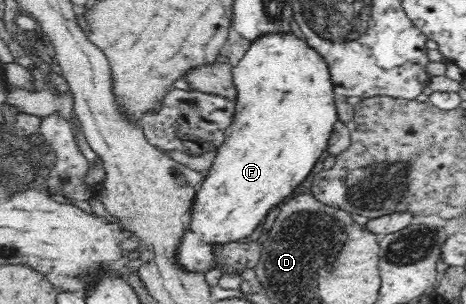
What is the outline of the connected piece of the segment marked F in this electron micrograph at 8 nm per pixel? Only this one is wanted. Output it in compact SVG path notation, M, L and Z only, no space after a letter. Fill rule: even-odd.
M265 33L261 35L261 37L257 37L253 43L250 43L245 57L239 61L236 67L233 67L232 80L237 91L235 97L236 110L232 115L232 123L225 129L223 143L217 147L217 156L211 168L208 169L205 180L199 185L194 195L194 200L190 207L190 223L187 227L185 237L183 237L183 243L181 243L181 247L179 247L179 255L177 255L179 256L179 264L183 264L187 270L201 270L201 272L206 273L209 269L213 269L212 249L210 249L210 247L215 242L239 241L251 235L259 226L261 220L265 219L268 214L271 214L273 209L277 207L279 201L281 201L283 197L289 196L290 193L304 181L311 169L314 168L323 154L323 151L326 151L334 123L338 120L337 106L335 106L338 97L334 91L335 84L331 79L329 65L326 59L319 54L317 49L314 49L305 38L295 35L295 33Z

